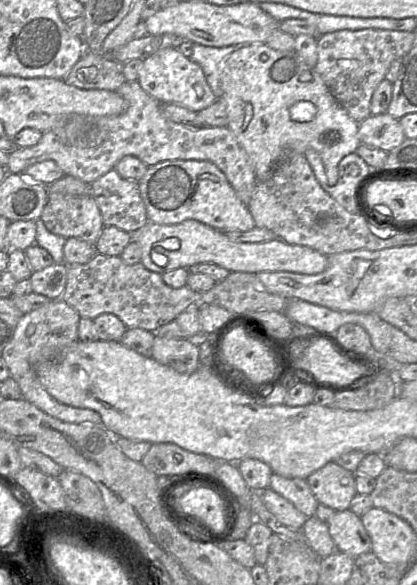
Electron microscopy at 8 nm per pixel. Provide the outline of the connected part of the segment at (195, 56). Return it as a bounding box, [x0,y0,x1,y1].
[189,44,250,98]

